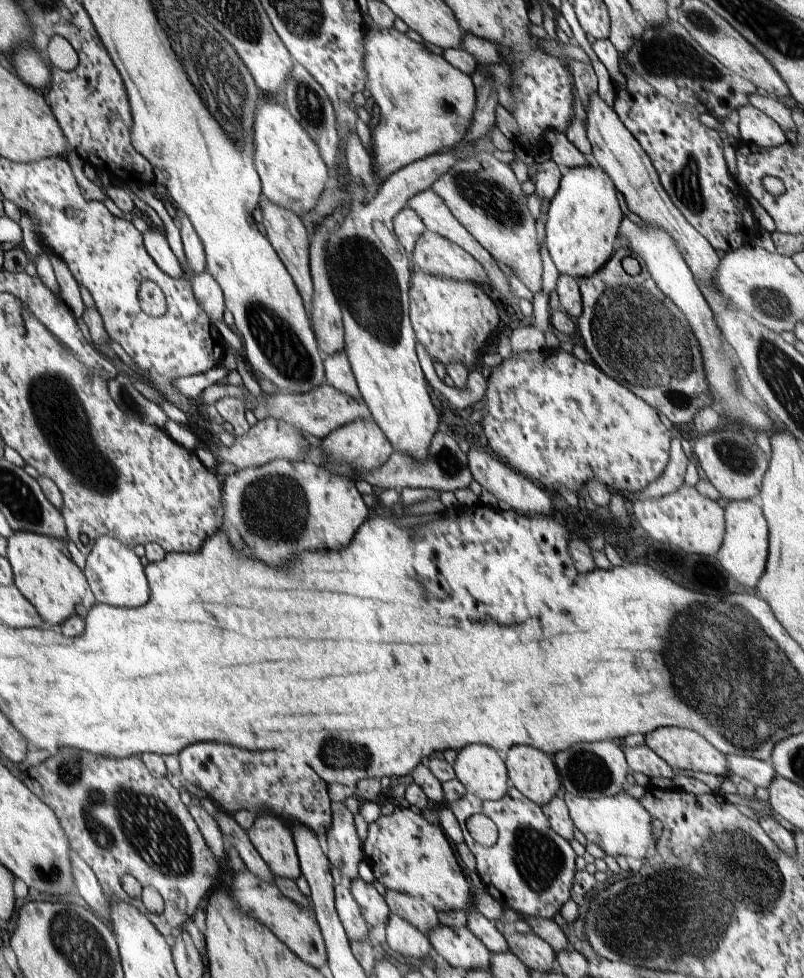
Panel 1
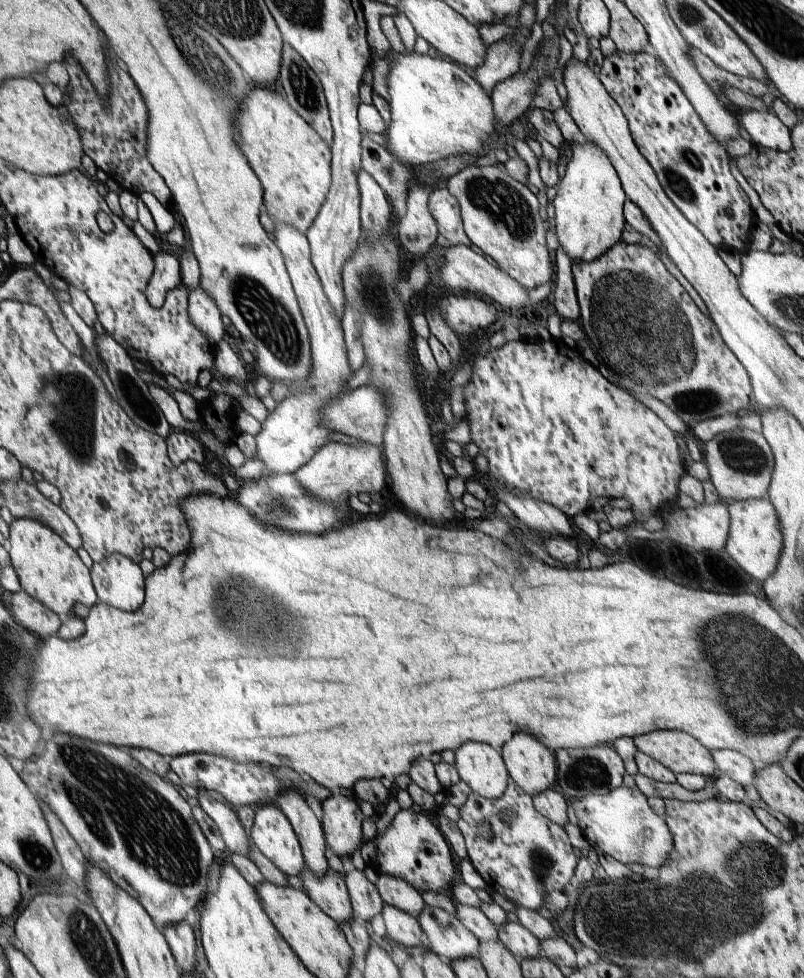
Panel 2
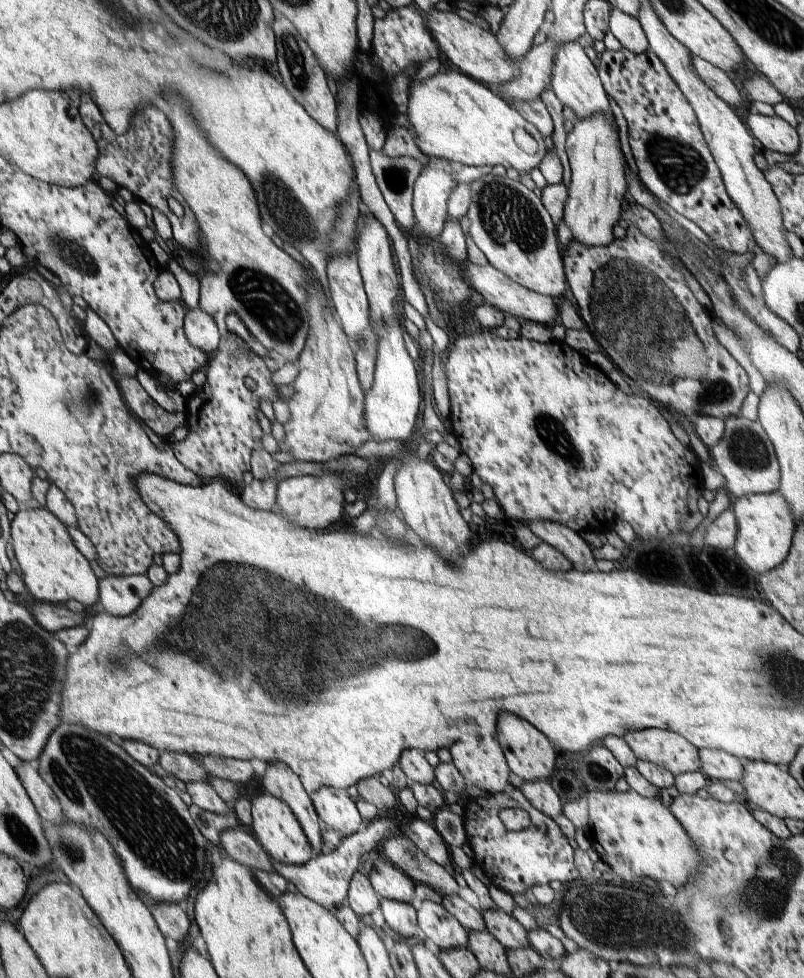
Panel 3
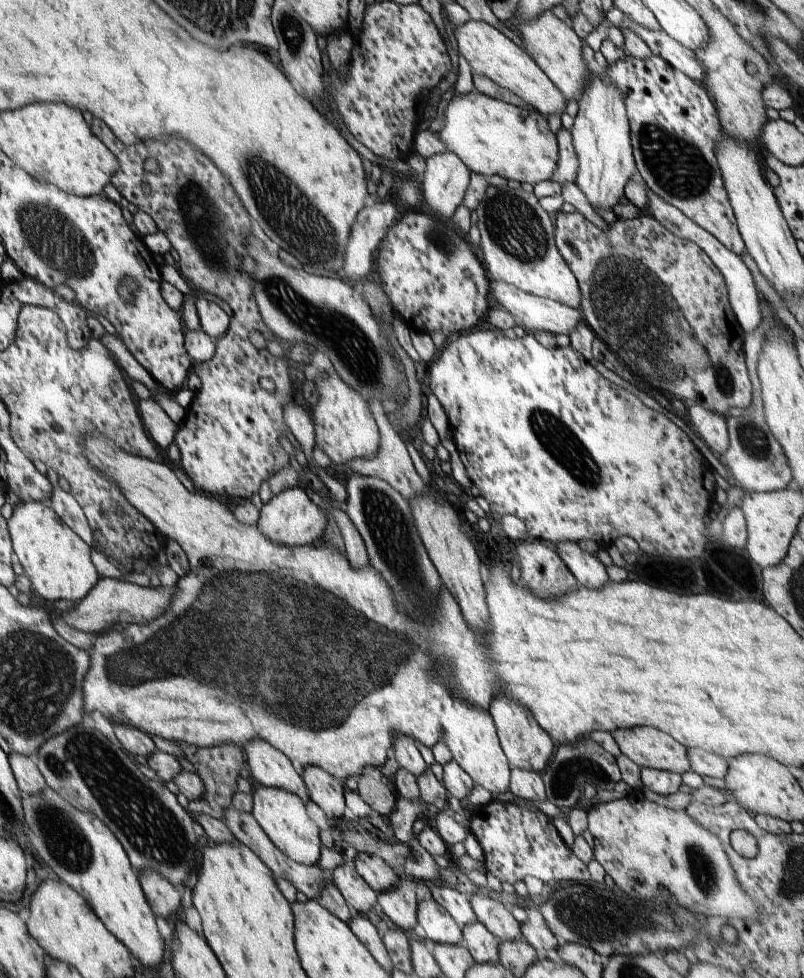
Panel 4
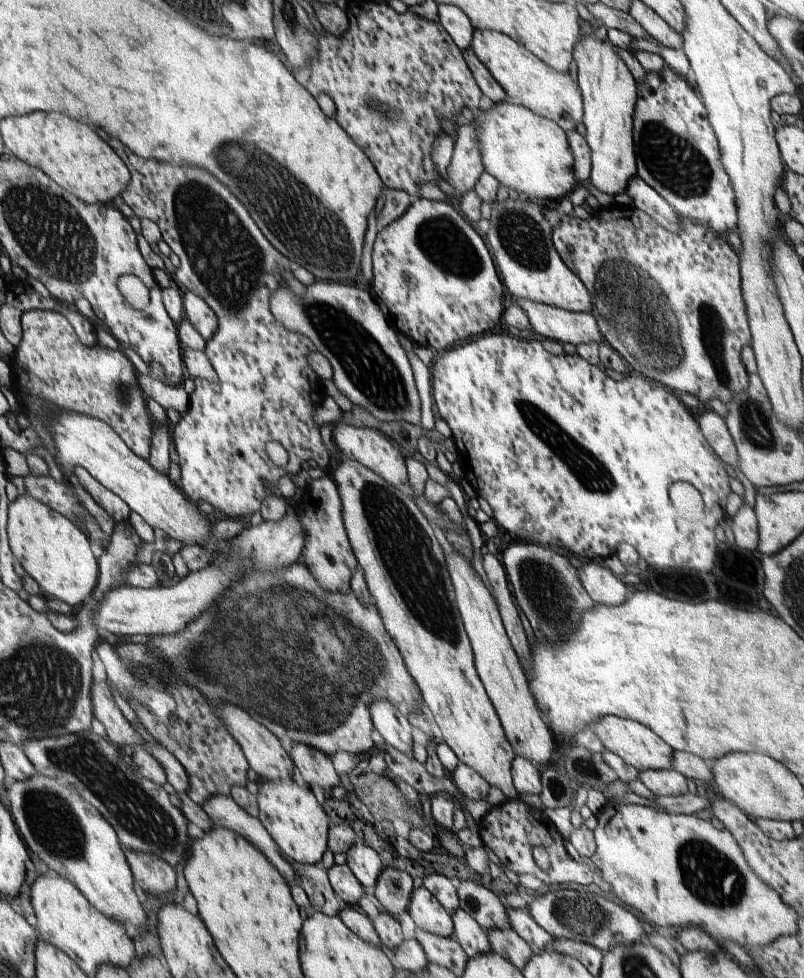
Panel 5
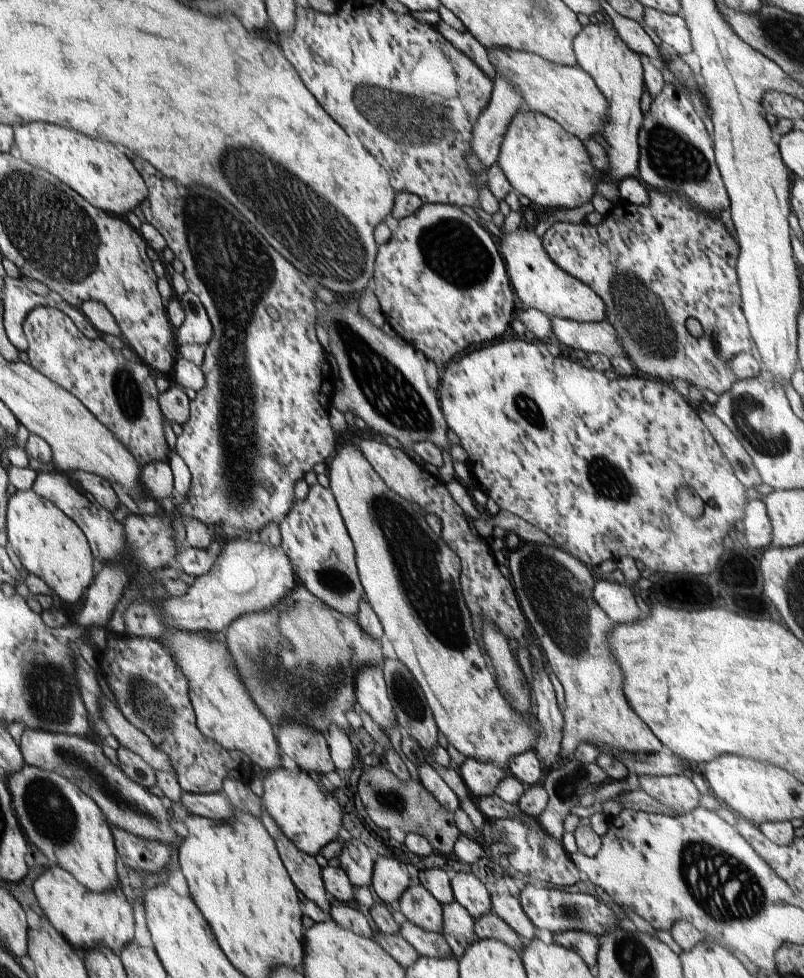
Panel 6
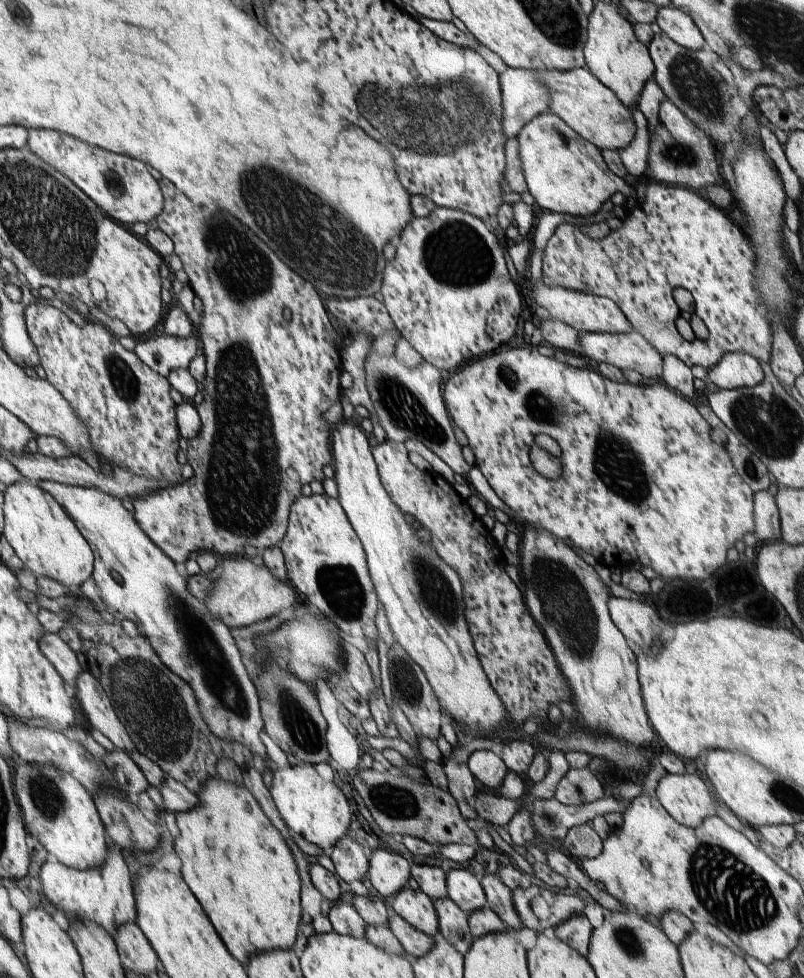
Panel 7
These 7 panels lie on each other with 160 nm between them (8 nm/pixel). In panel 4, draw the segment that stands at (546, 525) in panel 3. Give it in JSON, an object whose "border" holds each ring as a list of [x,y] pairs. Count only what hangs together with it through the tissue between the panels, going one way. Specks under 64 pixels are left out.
{"border":[[[574,541],[556,543],[560,558],[566,563],[570,572],[576,577],[580,586],[587,589],[604,588],[612,582],[607,573],[607,567],[599,561],[596,554],[582,551]]]}

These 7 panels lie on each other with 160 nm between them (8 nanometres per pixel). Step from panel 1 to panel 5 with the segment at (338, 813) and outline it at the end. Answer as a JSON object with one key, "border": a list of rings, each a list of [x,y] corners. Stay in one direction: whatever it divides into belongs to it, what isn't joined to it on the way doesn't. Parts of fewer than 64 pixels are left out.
{"border":[[[292,743],[290,754],[307,784],[318,784],[329,793],[341,784],[341,776],[334,768],[333,760],[324,752],[304,743]]]}

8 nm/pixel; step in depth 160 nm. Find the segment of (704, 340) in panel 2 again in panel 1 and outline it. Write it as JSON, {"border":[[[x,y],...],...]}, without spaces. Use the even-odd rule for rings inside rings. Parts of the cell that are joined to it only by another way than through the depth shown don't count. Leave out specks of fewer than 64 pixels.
{"border":[[[617,245],[615,254],[604,267],[588,278],[579,279],[578,282],[583,307],[581,316],[576,320],[578,331],[592,362],[604,374],[621,386],[627,387],[632,394],[642,398],[652,410],[656,410],[656,414],[664,414],[664,418],[668,418],[673,424],[688,423],[704,406],[712,405],[710,386],[706,382],[696,336],[692,334],[680,308],[658,290],[648,268],[641,262],[640,256],[636,256],[636,252]],[[625,257],[639,260],[642,270],[638,275],[630,276],[626,273],[622,267]]]}

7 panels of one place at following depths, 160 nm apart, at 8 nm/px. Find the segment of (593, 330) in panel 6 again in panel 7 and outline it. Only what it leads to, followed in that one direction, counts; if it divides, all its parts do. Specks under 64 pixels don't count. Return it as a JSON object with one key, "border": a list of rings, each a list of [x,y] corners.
{"border":[[[636,331],[632,333],[580,333],[580,355],[596,360],[598,363],[608,363],[620,370],[636,370],[644,378],[659,378],[660,370],[663,369],[663,356],[651,346],[651,344]]]}

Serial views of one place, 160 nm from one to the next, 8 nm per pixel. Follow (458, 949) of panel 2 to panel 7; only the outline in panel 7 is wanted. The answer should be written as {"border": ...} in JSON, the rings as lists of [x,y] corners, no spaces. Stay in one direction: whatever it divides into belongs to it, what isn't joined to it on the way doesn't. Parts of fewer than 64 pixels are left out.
{"border":[[[410,886],[398,891],[391,900],[391,907],[405,920],[408,921],[414,928],[433,937],[439,931],[439,922],[437,919],[437,912],[435,911],[433,900],[424,894],[424,891],[413,890]]]}

